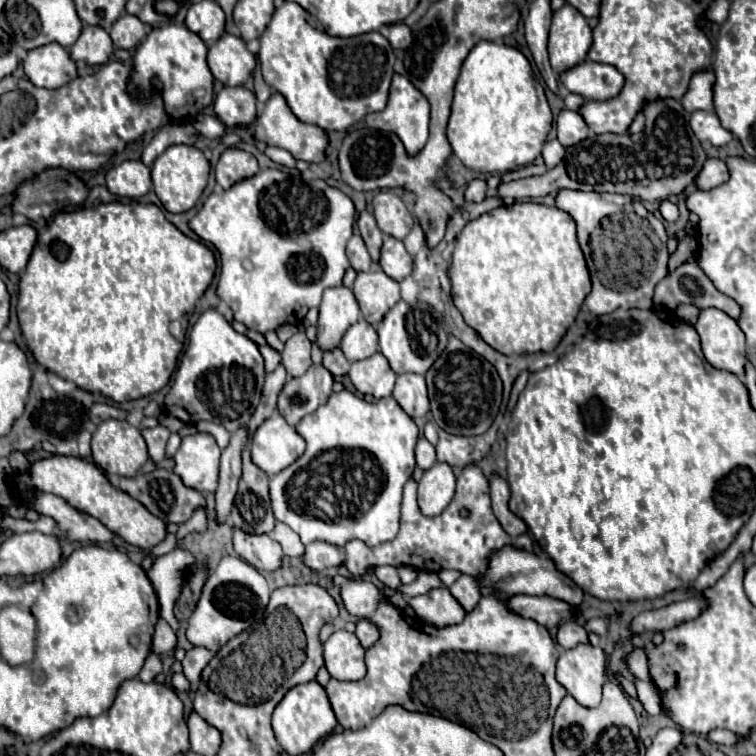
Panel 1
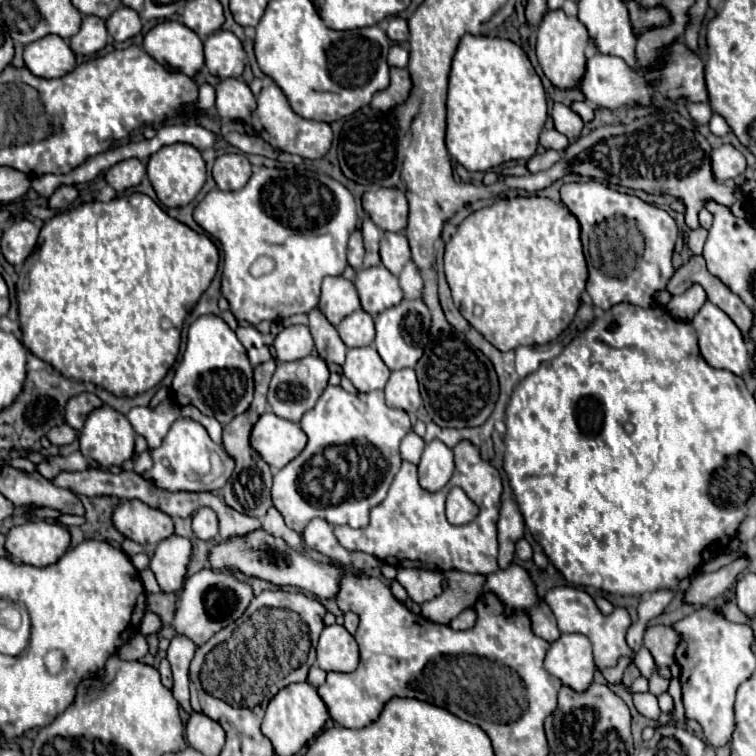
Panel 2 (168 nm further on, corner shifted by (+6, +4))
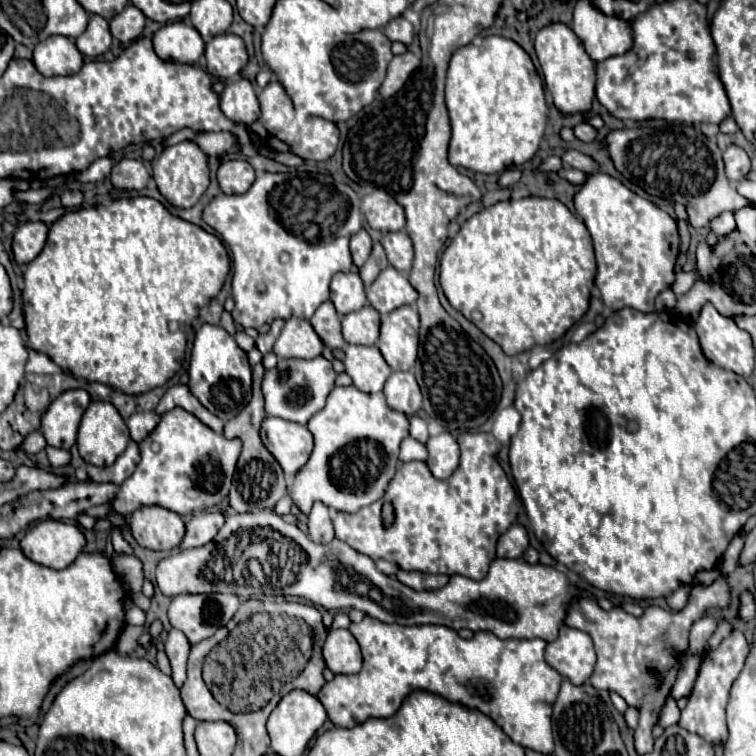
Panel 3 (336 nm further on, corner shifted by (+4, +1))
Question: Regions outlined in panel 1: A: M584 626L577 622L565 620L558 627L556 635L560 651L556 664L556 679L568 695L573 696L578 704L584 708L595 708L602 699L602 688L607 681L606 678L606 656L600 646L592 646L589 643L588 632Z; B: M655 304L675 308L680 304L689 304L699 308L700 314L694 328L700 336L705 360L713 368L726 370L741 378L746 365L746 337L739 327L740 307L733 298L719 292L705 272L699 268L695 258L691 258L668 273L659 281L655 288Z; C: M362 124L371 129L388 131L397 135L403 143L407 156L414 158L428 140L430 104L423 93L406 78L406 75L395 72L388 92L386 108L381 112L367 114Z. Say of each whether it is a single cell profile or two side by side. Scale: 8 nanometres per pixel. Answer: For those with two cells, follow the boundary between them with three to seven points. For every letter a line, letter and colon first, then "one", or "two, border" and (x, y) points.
A: two, border (588, 643), (579, 643), (573, 647), (561, 650)
B: two, border (700, 311), (704, 307), (717, 307), (737, 321)
C: one

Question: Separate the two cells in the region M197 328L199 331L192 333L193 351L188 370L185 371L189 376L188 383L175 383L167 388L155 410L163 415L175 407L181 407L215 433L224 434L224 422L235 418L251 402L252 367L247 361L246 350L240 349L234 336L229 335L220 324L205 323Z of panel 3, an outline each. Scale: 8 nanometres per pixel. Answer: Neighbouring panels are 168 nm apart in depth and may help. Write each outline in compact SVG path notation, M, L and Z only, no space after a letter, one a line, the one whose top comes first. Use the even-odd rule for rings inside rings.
M205 323L197 327L199 331L192 333L193 351L188 370L189 381L186 384L190 393L207 409L226 422L239 415L251 402L252 367L247 361L246 350L240 349L235 338L220 327L220 324Z
M175 383L175 385L167 388L167 392L163 394L155 410L157 410L157 413L160 415L163 415L171 411L171 409L175 409L175 407L185 409L185 411L197 417L201 423L207 425L207 427L215 433L224 434L224 422L210 411L207 411L196 397L190 393L186 384L180 385Z

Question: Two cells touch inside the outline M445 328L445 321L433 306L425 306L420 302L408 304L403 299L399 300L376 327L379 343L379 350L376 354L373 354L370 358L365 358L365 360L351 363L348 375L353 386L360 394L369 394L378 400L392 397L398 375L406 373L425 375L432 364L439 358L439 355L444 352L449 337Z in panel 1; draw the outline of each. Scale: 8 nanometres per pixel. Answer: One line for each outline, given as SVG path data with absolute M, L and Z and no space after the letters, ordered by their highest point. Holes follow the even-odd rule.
M401 299L376 327L379 350L395 374L425 375L447 346L449 335L445 328L445 321L433 306L425 306L420 302L408 304Z
M378 350L370 358L351 363L349 378L360 394L369 394L380 400L392 397L398 374L391 371L391 366Z

